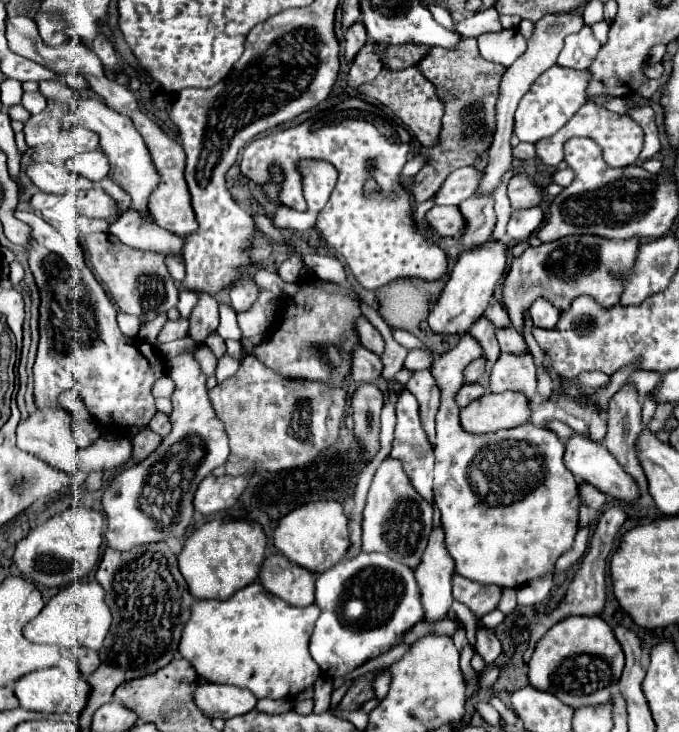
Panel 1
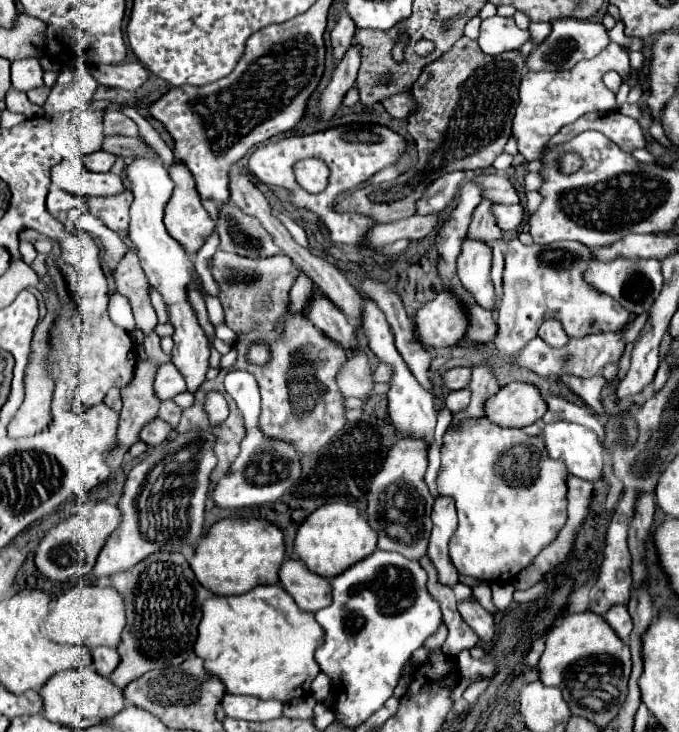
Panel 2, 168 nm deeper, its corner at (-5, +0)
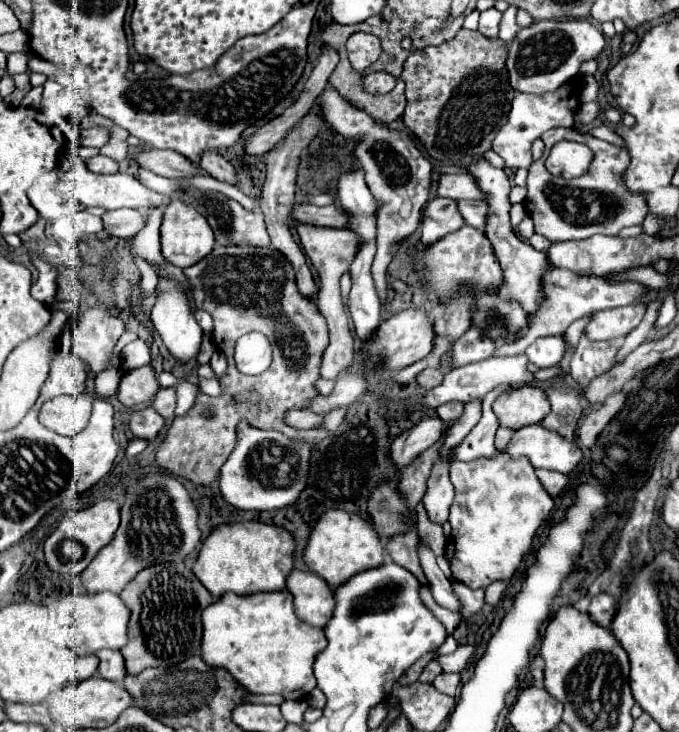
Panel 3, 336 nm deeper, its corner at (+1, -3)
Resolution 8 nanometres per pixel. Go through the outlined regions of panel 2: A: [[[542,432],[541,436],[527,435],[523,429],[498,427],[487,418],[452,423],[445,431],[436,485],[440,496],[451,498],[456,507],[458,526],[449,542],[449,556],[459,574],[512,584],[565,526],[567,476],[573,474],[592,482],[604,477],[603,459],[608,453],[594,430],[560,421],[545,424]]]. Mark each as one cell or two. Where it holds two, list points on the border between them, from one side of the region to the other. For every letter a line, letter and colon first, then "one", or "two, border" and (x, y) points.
A: two, border (541, 436), (547, 453), (553, 458), (559, 458), (569, 474)

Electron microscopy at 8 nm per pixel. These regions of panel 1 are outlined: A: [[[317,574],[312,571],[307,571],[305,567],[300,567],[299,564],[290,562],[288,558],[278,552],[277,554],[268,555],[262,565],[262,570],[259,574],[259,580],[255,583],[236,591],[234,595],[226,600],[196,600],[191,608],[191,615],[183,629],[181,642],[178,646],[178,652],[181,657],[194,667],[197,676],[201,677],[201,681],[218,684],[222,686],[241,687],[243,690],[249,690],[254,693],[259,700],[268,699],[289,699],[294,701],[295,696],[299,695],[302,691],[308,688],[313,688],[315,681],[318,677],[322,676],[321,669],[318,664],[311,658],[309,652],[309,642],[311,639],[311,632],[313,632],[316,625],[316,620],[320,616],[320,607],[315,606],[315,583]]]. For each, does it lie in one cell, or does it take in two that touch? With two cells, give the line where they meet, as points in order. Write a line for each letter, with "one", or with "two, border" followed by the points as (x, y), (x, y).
A: two, border (260, 580), (267, 590), (289, 604), (299, 607), (310, 603), (314, 604)

